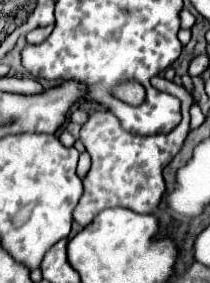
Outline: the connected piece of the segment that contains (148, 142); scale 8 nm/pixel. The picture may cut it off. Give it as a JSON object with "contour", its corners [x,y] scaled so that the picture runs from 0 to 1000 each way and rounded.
{"contour":[[[733,272],[724,300],[762,322],[790,322],[857,350],[867,364],[867,428],[810,470],[752,477],[638,477],[610,470],[552,406],[514,385],[448,392],[429,420],[381,456],[381,498],[438,555],[438,590],[410,618],[400,689],[352,739],[352,781],[381,802],[438,788],[438,774],[514,731],[610,731],[648,753],[733,753],[771,710],[790,675],[790,647],[771,633],[771,597],[829,562],[829,548],[867,527],[886,477],[905,470],[905,406],[895,385],[914,371],[914,336],[848,293],[810,293],[781,272]]]}

